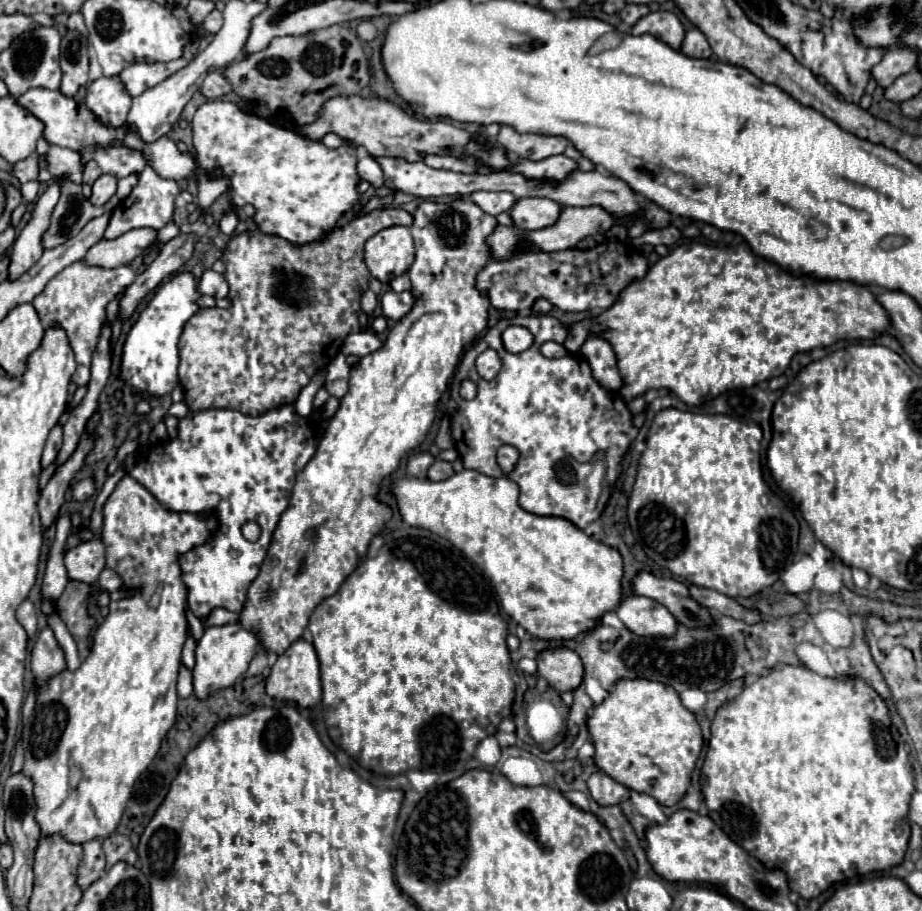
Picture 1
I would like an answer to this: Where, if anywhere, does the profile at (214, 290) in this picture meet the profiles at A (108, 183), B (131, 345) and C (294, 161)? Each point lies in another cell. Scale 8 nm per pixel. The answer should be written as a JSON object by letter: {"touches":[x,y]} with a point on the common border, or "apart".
{"A":"apart","B":{"touches":[196,288]},"C":"apart"}

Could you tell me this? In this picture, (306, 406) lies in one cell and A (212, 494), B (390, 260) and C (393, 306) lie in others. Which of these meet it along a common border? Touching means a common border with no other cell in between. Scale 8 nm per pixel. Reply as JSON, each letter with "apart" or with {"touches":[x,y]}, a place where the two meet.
{"A":{"touches":[298,413]},"B":"apart","C":"apart"}

